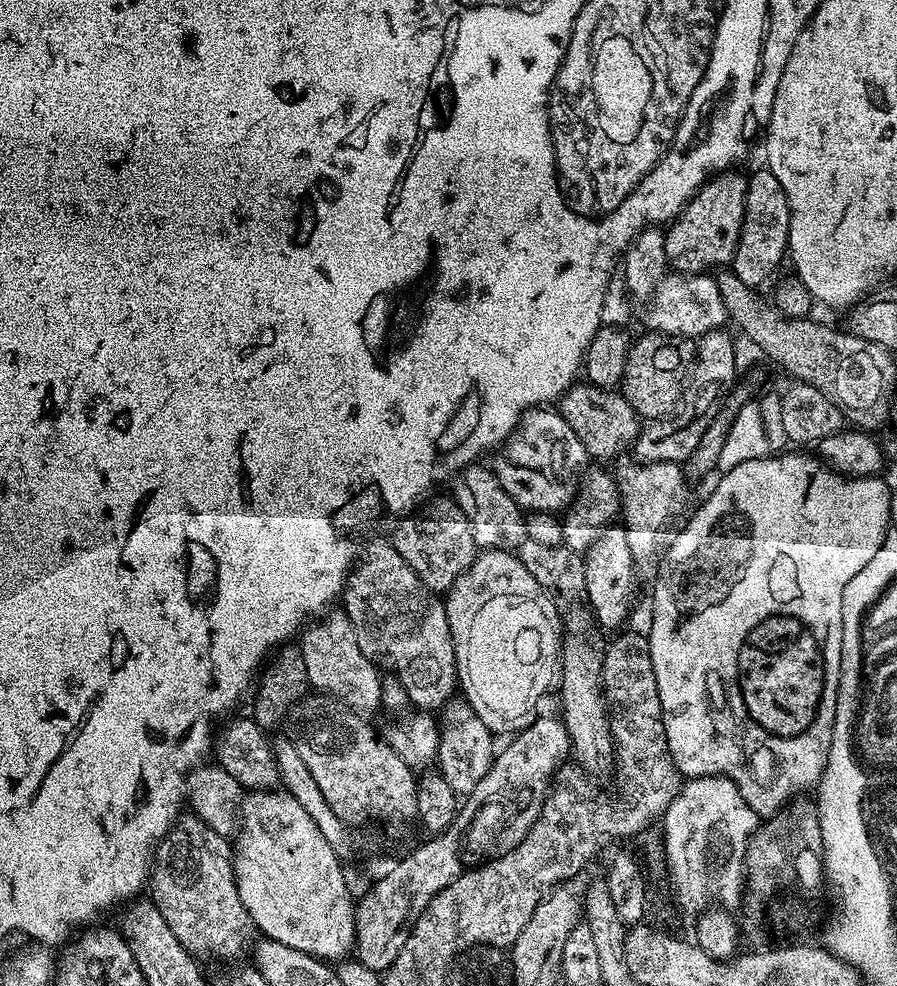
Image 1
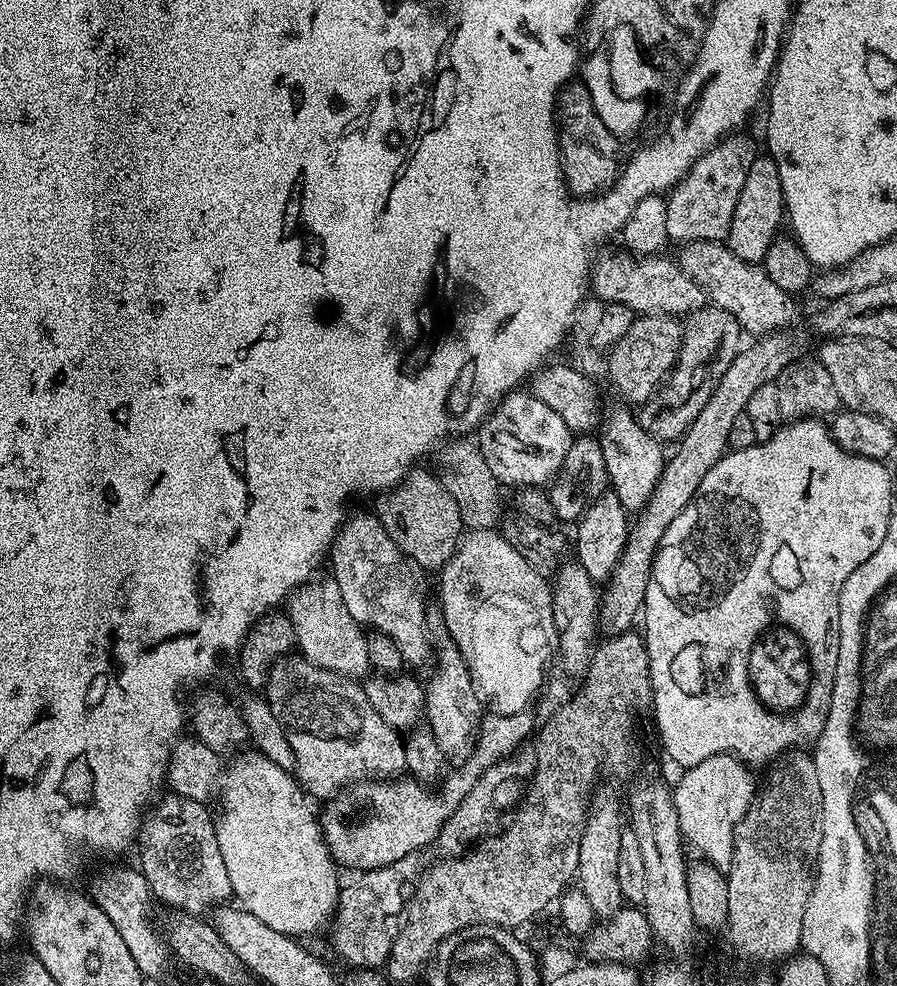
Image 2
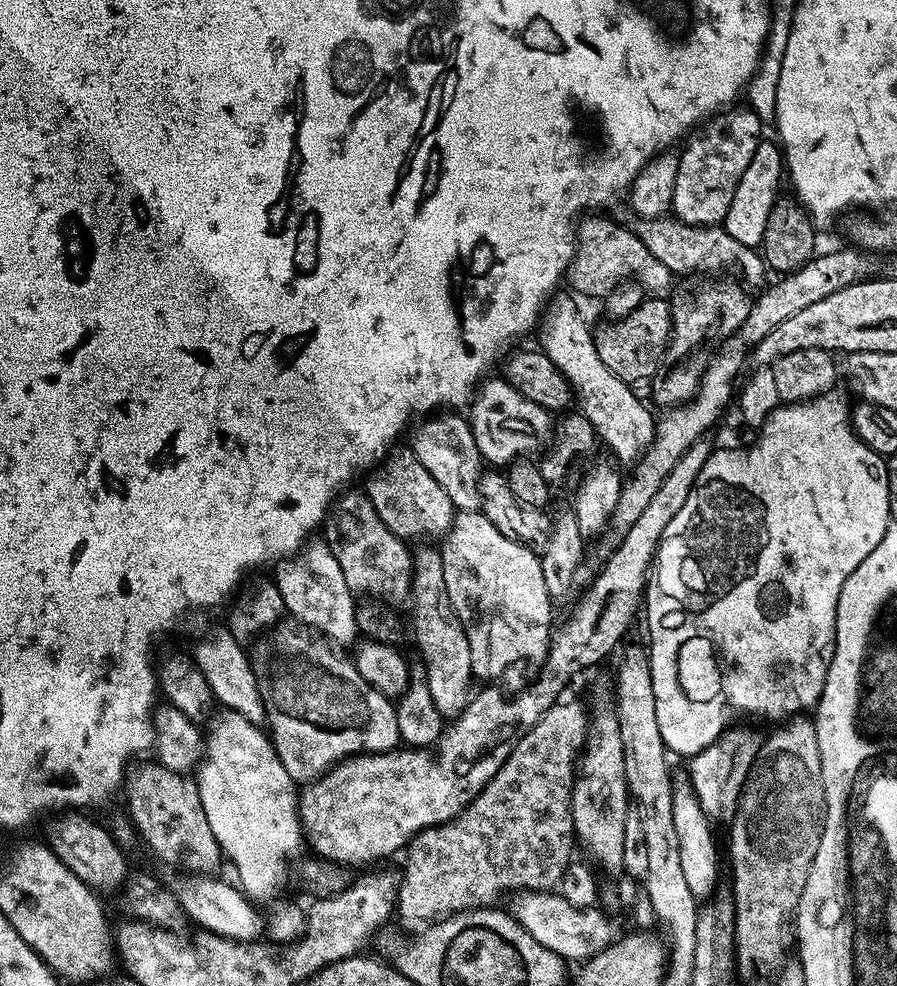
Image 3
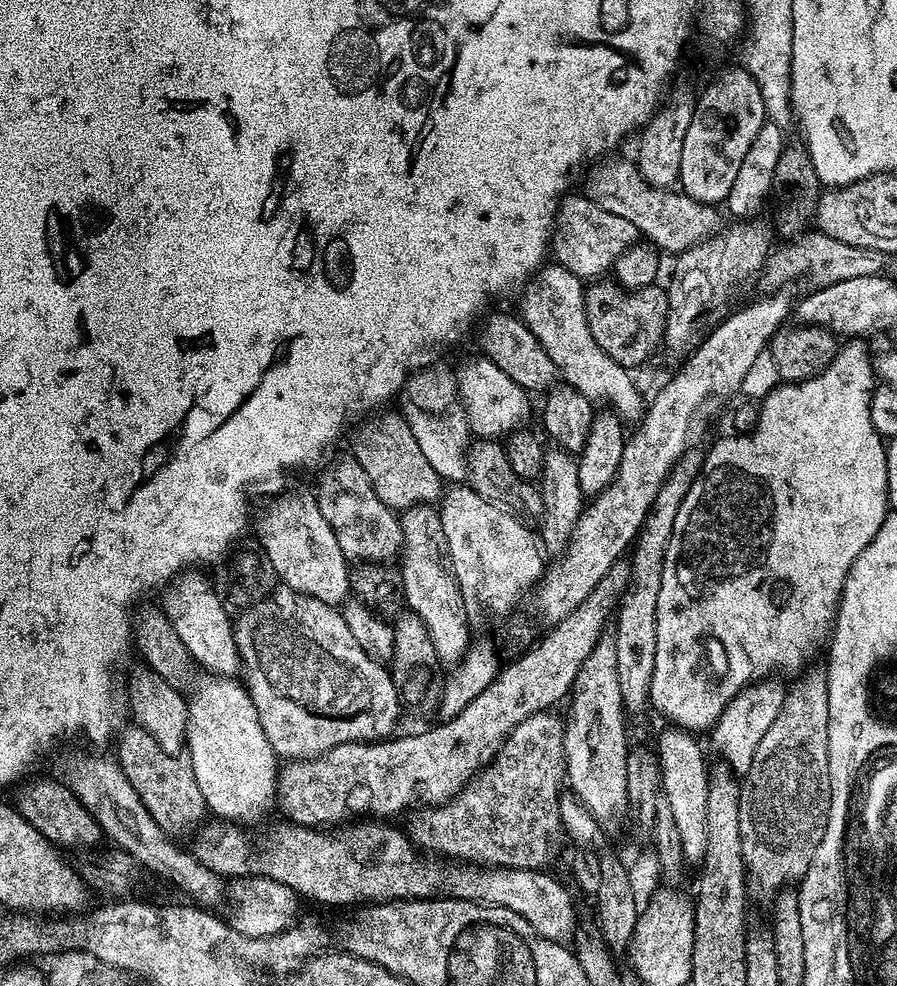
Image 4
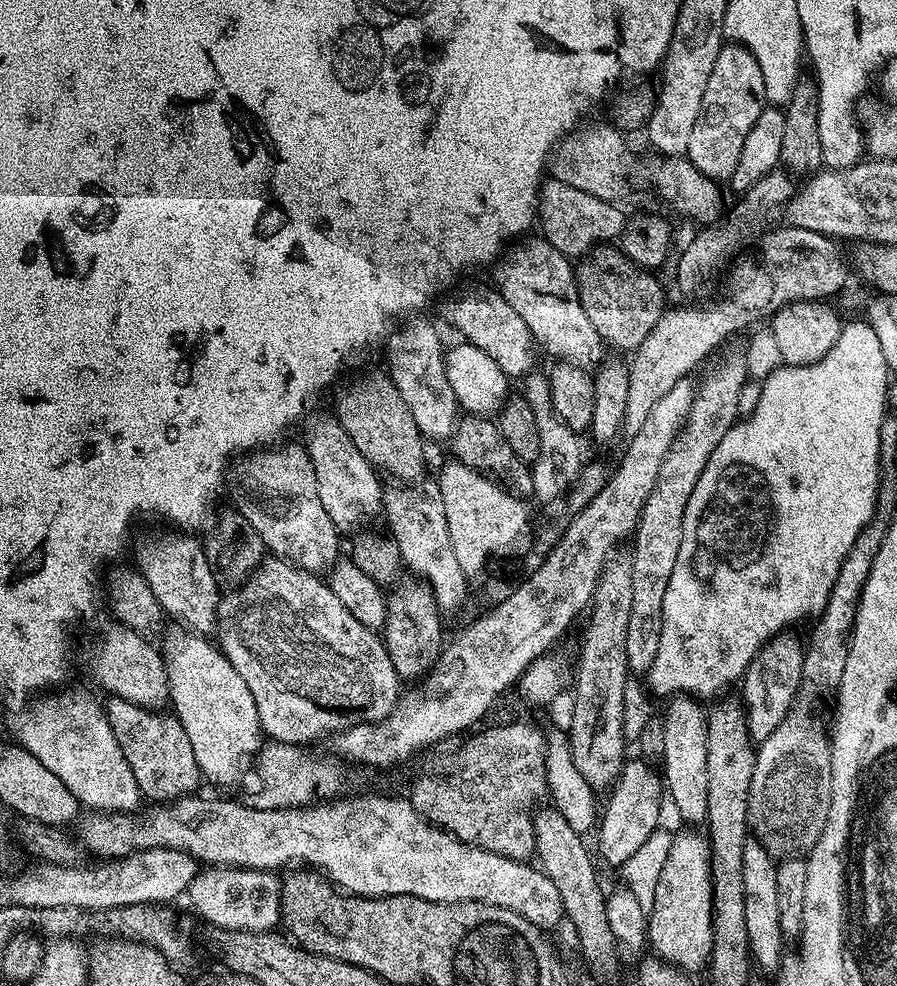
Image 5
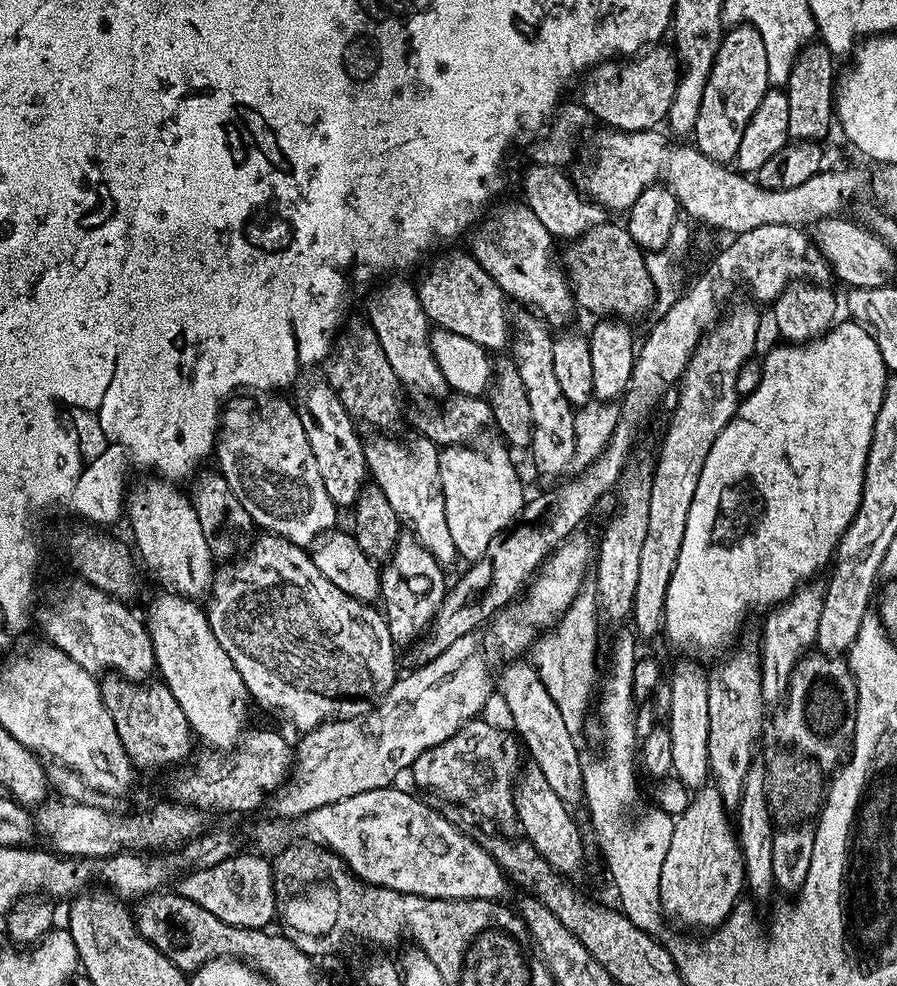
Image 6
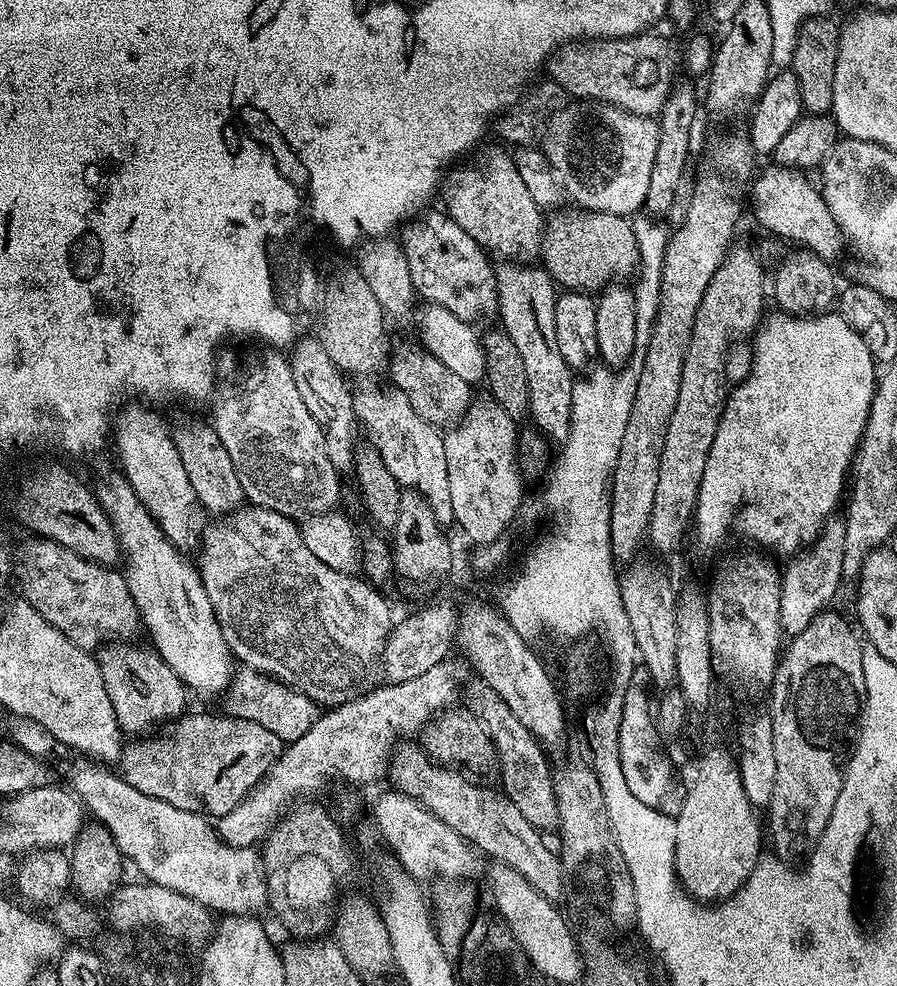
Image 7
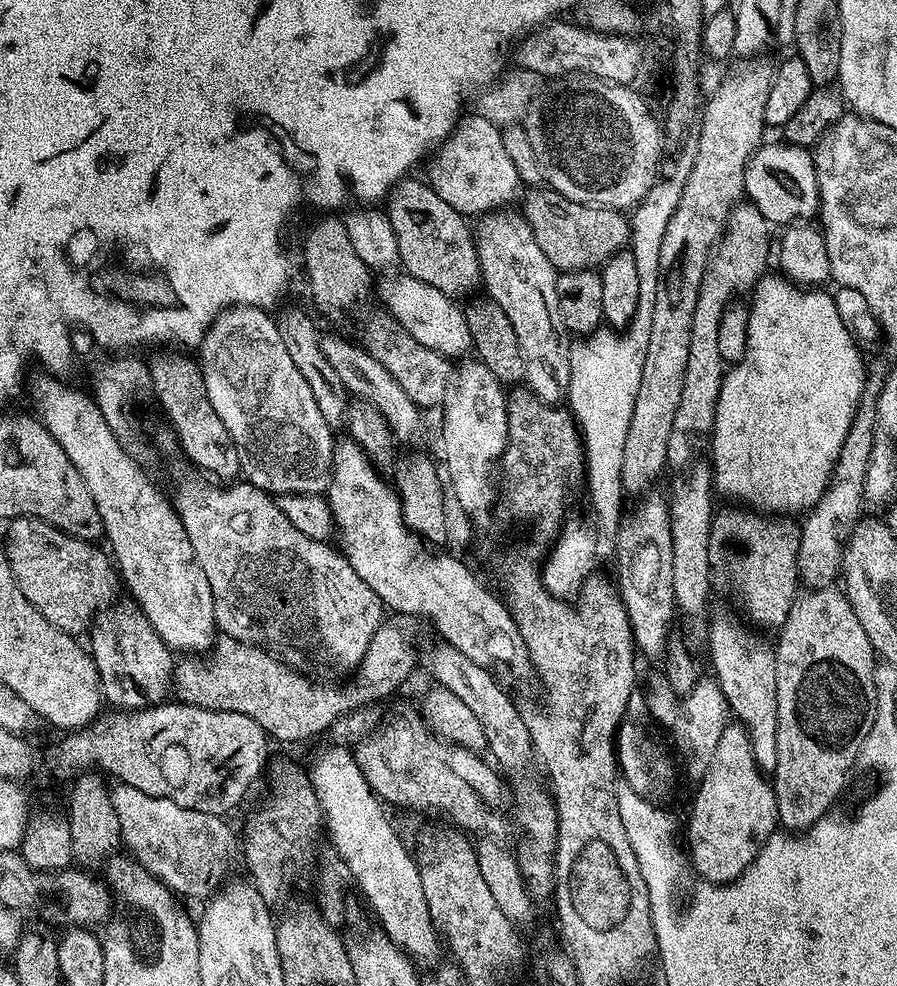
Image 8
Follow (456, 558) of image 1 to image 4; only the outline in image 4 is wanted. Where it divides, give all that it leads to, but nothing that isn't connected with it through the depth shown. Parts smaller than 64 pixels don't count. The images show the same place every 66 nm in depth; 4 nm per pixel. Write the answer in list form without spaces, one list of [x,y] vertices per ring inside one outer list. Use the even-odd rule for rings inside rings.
[[[388,411],[373,415],[372,422],[359,430],[354,440],[352,455],[366,471],[374,494],[393,512],[400,514],[405,509],[414,509],[439,501],[442,496],[442,481],[434,466],[426,462],[403,415],[399,411]]]

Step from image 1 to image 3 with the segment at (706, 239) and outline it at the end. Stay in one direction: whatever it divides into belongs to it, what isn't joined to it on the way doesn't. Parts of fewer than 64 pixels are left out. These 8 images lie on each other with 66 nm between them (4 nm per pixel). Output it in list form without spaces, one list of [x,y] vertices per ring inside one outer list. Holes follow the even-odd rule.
[[[733,106],[717,112],[678,152],[670,212],[684,224],[710,228],[724,223],[726,210],[730,210],[734,190],[738,188],[738,178],[742,178],[746,166],[750,166],[750,158],[754,158],[754,150],[758,150],[762,139],[758,114],[748,106],[740,107]]]

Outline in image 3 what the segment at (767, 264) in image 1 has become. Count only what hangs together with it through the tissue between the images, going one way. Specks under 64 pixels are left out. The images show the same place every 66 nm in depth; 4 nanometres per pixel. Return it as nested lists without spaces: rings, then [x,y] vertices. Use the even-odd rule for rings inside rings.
[[[761,139],[758,150],[754,150],[754,158],[750,158],[750,166],[746,166],[742,178],[738,178],[738,188],[734,190],[734,200],[730,202],[730,210],[726,210],[726,218],[722,227],[734,242],[747,248],[759,249],[764,242],[766,222],[770,218],[770,210],[776,197],[781,195],[780,180],[785,179],[784,154],[779,143]]]

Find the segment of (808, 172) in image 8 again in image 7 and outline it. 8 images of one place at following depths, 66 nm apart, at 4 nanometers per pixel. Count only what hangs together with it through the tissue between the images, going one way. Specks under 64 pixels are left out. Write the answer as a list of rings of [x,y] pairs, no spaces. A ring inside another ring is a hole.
[[[771,166],[752,184],[752,204],[756,207],[756,220],[768,232],[786,240],[797,240],[823,260],[836,262],[846,252],[846,241],[838,222],[830,214],[821,189],[807,180],[803,171]]]

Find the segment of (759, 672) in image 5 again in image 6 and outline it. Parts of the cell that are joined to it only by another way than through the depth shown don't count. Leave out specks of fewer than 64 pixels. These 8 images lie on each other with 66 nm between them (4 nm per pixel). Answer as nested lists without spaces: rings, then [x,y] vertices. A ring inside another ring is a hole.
[[[808,582],[797,587],[789,600],[776,605],[764,620],[764,641],[758,644],[760,658],[760,697],[765,705],[779,705],[788,690],[790,674],[800,657],[815,645],[818,618],[822,616],[824,588],[816,582]]]

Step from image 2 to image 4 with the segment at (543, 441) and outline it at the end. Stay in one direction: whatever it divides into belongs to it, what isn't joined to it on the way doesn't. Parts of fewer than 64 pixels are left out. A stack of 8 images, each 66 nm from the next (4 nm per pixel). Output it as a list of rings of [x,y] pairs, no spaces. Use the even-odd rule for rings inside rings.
[[[485,356],[466,363],[456,372],[457,392],[469,431],[479,439],[501,439],[519,431],[530,414],[529,395]]]

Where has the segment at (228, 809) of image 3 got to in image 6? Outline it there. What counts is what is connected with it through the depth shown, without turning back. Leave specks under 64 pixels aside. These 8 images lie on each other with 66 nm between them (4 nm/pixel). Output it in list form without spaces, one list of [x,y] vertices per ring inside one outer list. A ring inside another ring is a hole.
[[[171,590],[161,591],[161,596],[152,600],[148,608],[146,623],[150,642],[154,646],[154,658],[156,659],[156,672],[159,679],[178,698],[178,706],[182,706],[182,714],[186,714],[188,724],[193,733],[205,740],[207,747],[212,750],[231,750],[240,742],[240,737],[246,731],[244,723],[248,720],[248,704],[250,697],[246,686],[242,682],[242,674],[230,662],[230,654],[222,650],[218,638],[214,638],[214,630],[208,625],[208,613],[203,607],[200,608],[195,599],[187,596],[177,596]]]

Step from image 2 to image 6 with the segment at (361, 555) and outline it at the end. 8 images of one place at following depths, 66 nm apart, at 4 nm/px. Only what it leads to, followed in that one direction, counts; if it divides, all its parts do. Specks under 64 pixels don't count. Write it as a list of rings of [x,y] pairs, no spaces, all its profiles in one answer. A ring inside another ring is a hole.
[[[327,382],[309,386],[308,393],[304,396],[302,412],[306,438],[310,438],[310,450],[314,450],[326,494],[330,494],[338,506],[354,505],[360,489],[366,483],[368,463],[364,461],[364,440],[356,433],[353,416],[347,412],[339,401],[338,394]]]

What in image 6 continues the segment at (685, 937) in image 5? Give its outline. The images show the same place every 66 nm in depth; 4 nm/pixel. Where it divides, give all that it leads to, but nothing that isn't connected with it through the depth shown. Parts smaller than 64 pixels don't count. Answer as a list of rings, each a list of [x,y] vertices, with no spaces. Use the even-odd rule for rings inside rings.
[[[705,786],[695,793],[689,799],[688,805],[686,806],[683,813],[675,817],[675,824],[673,826],[673,833],[670,839],[670,846],[666,853],[666,858],[662,862],[662,874],[660,875],[660,910],[665,917],[668,916],[672,920],[677,920],[680,924],[685,924],[688,928],[708,928],[704,930],[715,930],[720,927],[721,924],[727,920],[728,916],[732,912],[733,908],[736,907],[738,901],[741,899],[740,891],[745,891],[746,888],[746,877],[744,874],[744,855],[740,849],[740,841],[737,833],[732,832],[728,829],[728,816],[729,813],[724,807],[720,795],[716,793],[715,787]]]

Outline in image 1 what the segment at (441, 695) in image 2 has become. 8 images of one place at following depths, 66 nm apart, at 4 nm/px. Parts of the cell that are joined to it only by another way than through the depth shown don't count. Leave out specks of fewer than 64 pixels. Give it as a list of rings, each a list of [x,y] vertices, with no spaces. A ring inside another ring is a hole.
[[[463,698],[449,700],[441,709],[436,764],[446,784],[457,796],[467,796],[486,776],[496,755],[494,736]]]

